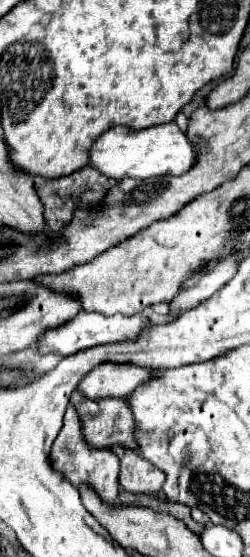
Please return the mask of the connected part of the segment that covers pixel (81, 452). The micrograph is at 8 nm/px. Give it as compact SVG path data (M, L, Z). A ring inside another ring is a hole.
M69 405L69 411L65 415L63 427L57 435L57 439L53 441L51 447L51 467L55 471L59 471L63 475L63 479L67 479L73 487L81 487L81 485L89 485L103 503L115 503L117 499L117 457L111 453L111 449L91 449L81 435L81 425L77 419L75 409Z

